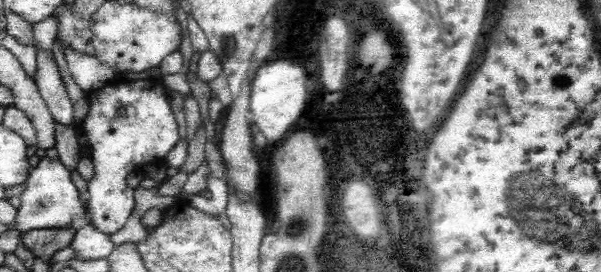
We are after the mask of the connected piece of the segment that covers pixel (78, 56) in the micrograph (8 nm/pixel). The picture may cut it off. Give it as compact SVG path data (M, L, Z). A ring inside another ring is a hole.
M68 44L63 46L62 50L65 54L69 72L75 84L78 84L79 88L83 89L83 92L90 94L105 84L117 80L114 70L99 61L96 56L77 52Z

